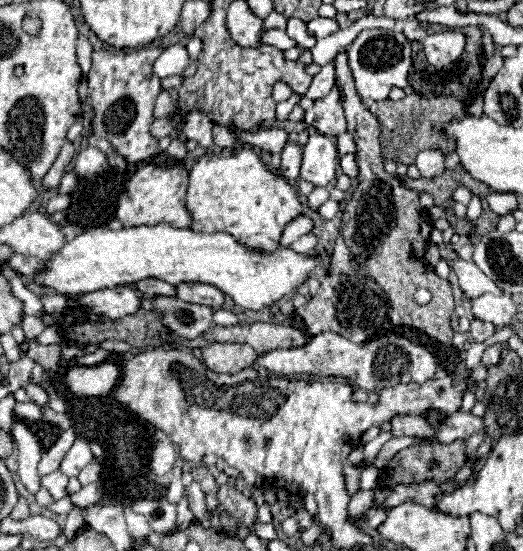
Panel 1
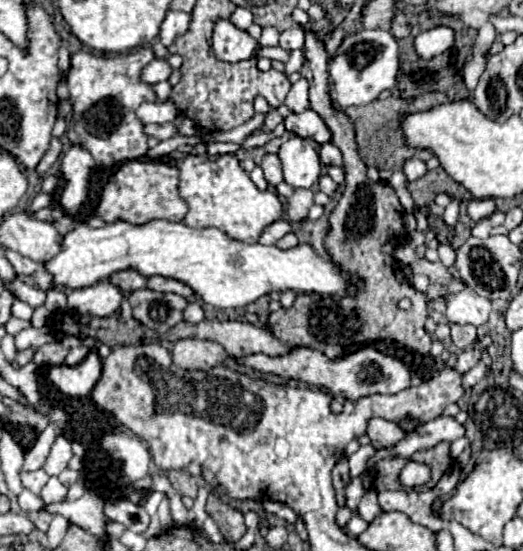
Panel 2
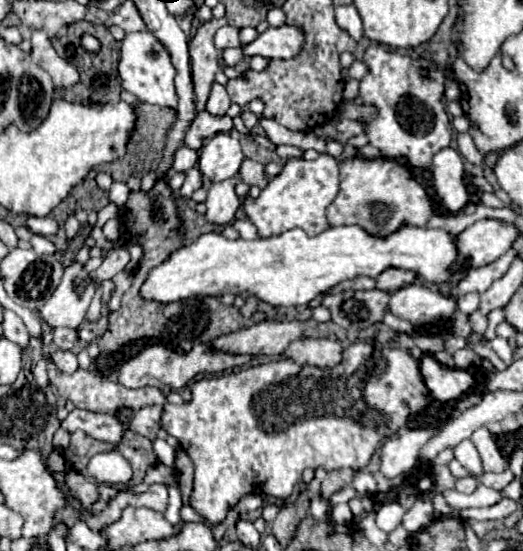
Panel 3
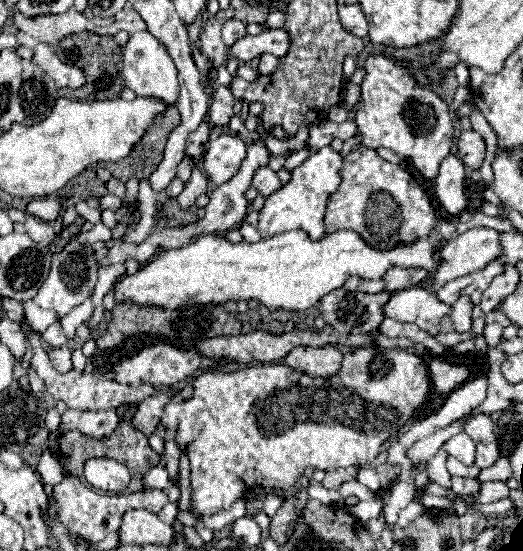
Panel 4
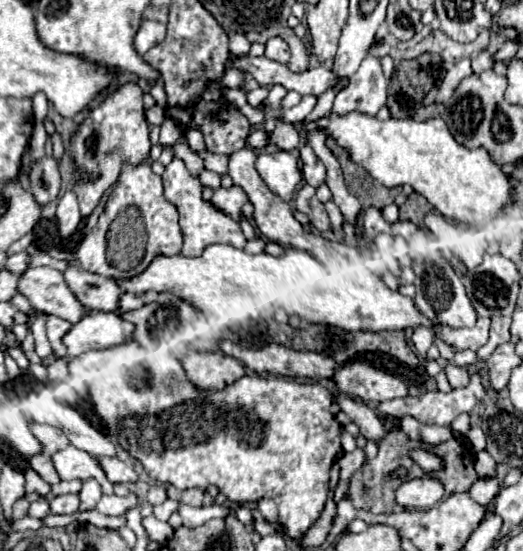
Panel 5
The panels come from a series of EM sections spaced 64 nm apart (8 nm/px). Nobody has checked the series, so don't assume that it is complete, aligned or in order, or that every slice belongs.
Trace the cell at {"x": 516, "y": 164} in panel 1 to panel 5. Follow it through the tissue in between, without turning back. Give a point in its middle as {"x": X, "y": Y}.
{"x": 461, "y": 185}

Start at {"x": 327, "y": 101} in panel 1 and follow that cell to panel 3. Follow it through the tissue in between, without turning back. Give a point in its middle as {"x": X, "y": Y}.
{"x": 205, "y": 125}

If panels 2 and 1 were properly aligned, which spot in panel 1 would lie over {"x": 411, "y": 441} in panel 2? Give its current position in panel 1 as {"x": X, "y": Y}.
{"x": 431, "y": 430}

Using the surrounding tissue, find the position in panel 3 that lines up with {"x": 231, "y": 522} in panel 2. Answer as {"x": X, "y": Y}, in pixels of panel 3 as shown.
{"x": 289, "y": 520}

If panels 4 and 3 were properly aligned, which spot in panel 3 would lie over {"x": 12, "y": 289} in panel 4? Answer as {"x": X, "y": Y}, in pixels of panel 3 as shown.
{"x": 20, "y": 299}

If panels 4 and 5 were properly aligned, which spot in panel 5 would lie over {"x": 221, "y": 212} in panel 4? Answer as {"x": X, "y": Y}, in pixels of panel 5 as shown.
{"x": 283, "y": 226}

